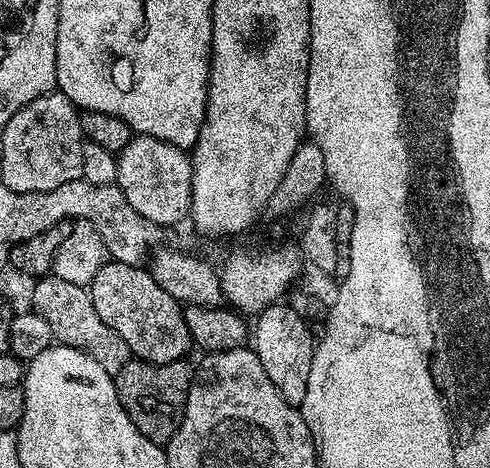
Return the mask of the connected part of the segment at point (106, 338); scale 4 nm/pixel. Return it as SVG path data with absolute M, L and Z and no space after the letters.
M51 274L39 277L33 284L36 285L32 288L31 311L37 312L42 318L46 318L46 322L50 322L55 343L82 350L90 358L94 358L94 362L98 362L102 370L113 374L122 370L122 366L126 366L126 362L133 359L126 342L122 342L122 338L118 338L118 334L114 334L114 330L110 330L110 326L106 326L102 318L98 318L92 293L85 285L65 282L63 278Z

